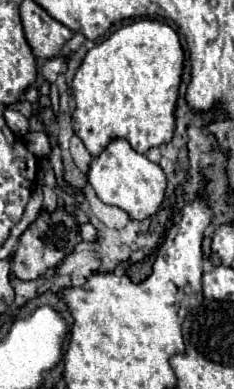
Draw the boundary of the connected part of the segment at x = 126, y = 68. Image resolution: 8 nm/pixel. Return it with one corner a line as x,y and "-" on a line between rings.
146,18
122,26
86,54
72,82
76,102
72,122
92,158
114,138
128,140
140,154
170,142
182,66
184,52
178,34
168,24

